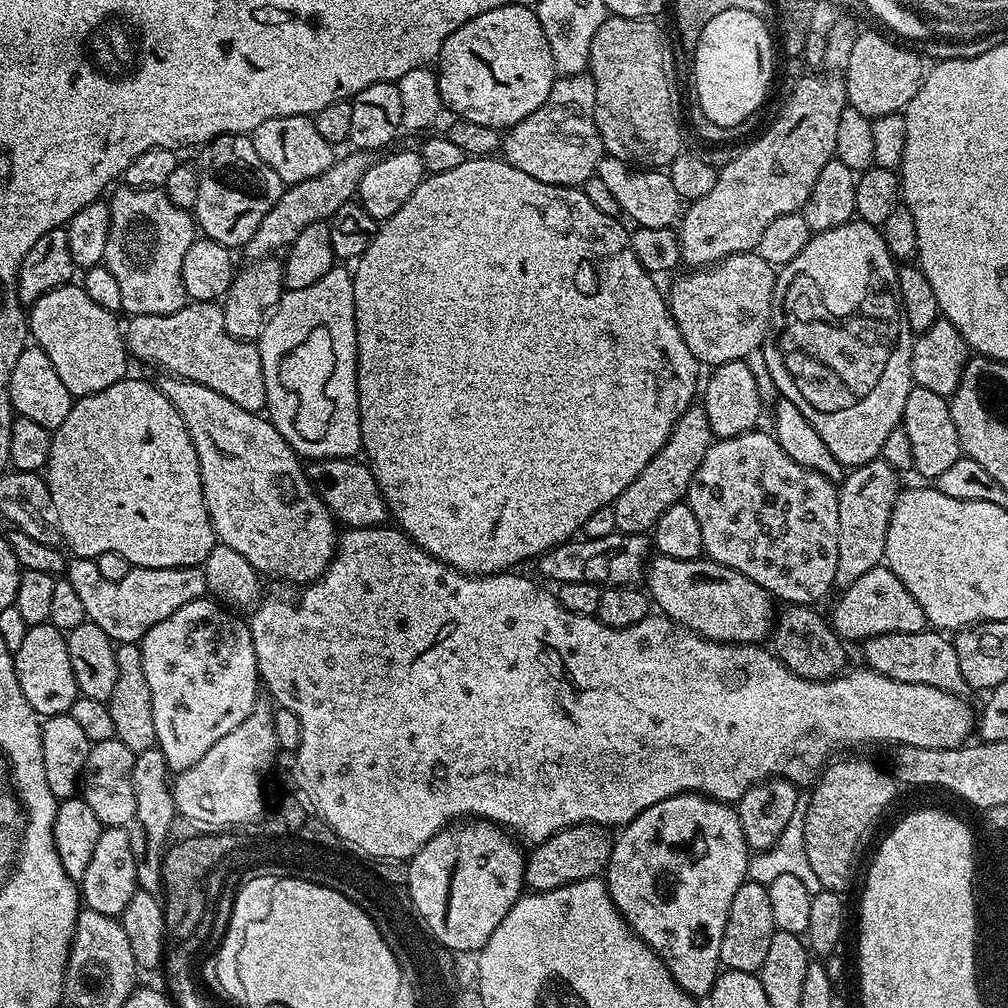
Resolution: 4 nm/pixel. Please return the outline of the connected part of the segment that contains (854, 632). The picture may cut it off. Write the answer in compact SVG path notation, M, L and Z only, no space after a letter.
M887 566L866 570L858 582L843 589L839 595L836 609L830 615L830 623L845 642L863 642L878 634L914 634L929 627L922 606L914 602L914 594L910 594L910 590L898 582L898 578Z

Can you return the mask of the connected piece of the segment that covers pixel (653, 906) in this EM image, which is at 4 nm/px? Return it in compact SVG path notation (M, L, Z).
M680 792L642 810L638 818L623 825L619 832L606 869L608 893L614 906L638 939L664 961L674 982L678 982L686 994L707 997L722 968L722 930L730 902L734 902L734 894L738 894L738 886L744 884L748 874L750 849L735 807L698 792Z

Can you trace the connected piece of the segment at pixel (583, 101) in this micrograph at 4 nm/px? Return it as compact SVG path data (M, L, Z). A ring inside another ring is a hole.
M577 74L556 79L546 102L522 122L512 125L502 136L502 159L514 170L538 178L538 182L560 184L564 188L583 186L596 175L599 160L606 153L596 125L596 91L591 75Z

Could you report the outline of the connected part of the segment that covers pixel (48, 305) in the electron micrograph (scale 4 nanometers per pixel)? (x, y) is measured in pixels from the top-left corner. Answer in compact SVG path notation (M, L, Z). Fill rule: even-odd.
M69 282L42 294L42 298L30 305L26 312L26 328L31 339L32 336L36 339L33 340L35 347L50 358L66 390L70 390L73 398L79 398L98 394L129 375L130 353L122 324L116 319L117 313L98 306L79 283Z

